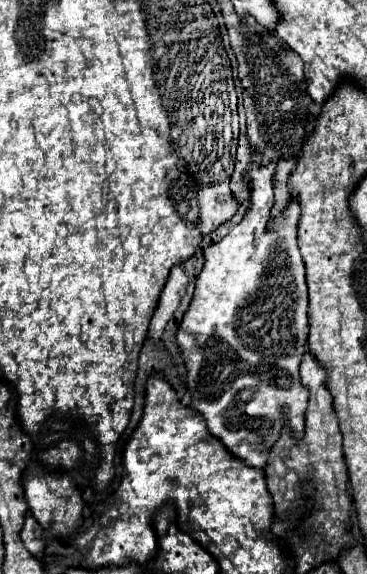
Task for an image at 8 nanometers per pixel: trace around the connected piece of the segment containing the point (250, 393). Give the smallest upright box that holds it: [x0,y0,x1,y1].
[177,154,309,468]

